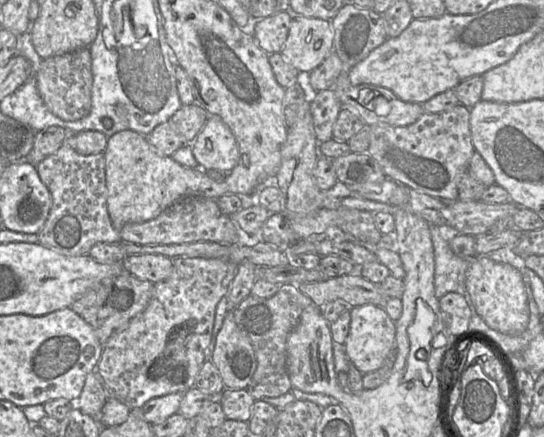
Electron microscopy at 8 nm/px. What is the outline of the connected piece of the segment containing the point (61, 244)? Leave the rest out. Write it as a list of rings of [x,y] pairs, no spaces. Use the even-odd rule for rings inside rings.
[[[64,141],[57,152],[36,166],[36,170],[51,193],[49,217],[37,234],[39,244],[67,256],[87,255],[98,243],[119,244],[120,232],[113,226],[107,209],[103,153],[80,155]]]

